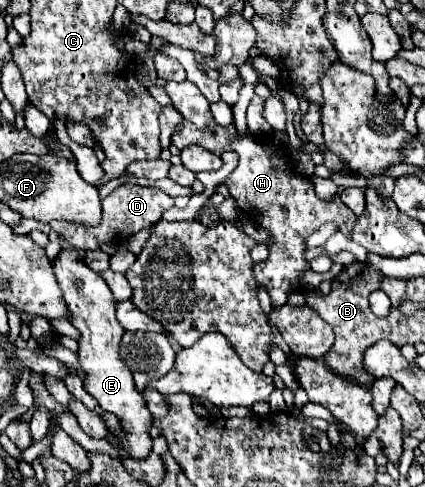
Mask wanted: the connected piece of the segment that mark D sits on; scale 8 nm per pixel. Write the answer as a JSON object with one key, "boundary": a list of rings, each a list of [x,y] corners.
{"boundary":[[[126,184],[126,186],[116,188],[108,198],[102,200],[102,220],[96,228],[78,226],[76,222],[50,222],[50,226],[52,230],[60,232],[70,246],[80,248],[80,250],[96,250],[100,248],[100,244],[123,242],[130,236],[134,236],[136,232],[140,232],[142,228],[156,224],[158,220],[162,220],[162,214],[172,206],[174,206],[174,198],[164,194],[158,188]]]}

